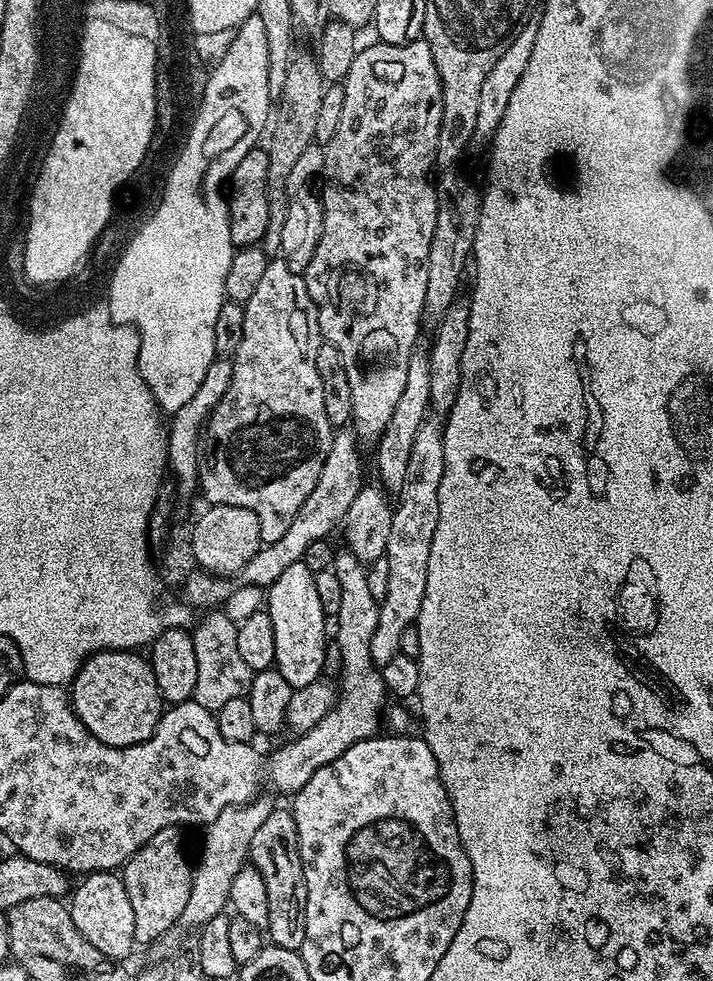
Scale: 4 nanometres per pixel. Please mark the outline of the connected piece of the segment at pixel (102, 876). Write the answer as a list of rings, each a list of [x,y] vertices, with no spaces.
[[[110,871],[89,872],[81,880],[84,881],[77,888],[75,885],[70,892],[70,897],[72,896],[70,907],[78,934],[82,934],[82,938],[86,938],[86,942],[90,942],[90,946],[94,946],[94,950],[102,950],[102,954],[108,957],[109,960],[123,961],[123,956],[130,955],[132,948],[137,947],[134,938],[134,909],[130,906],[130,894],[126,894],[123,879],[115,871]]]

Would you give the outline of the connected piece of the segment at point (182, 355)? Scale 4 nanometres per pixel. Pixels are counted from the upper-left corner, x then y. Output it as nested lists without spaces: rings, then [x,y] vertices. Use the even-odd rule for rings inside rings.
[[[253,14],[248,24],[244,24],[240,36],[236,36],[231,52],[226,53],[224,68],[217,70],[216,76],[212,76],[212,84],[208,84],[208,100],[202,101],[200,124],[194,126],[192,144],[188,144],[184,160],[180,160],[176,172],[172,172],[168,200],[161,207],[161,216],[137,237],[136,244],[129,246],[128,257],[121,262],[120,273],[112,283],[114,321],[140,328],[141,376],[146,386],[150,386],[150,394],[154,394],[161,413],[182,410],[182,406],[194,398],[198,386],[202,386],[202,378],[206,378],[206,370],[210,370],[210,364],[218,357],[214,346],[214,325],[218,322],[218,310],[222,310],[226,299],[226,270],[230,270],[234,251],[225,188],[238,162],[261,143],[270,124],[273,104],[267,85],[266,31],[259,16]]]

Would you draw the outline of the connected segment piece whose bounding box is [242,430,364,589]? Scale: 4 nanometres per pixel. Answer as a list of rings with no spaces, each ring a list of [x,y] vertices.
[[[340,430],[333,435],[330,454],[326,454],[326,462],[322,462],[322,474],[318,474],[318,482],[314,490],[310,490],[310,498],[302,502],[298,514],[294,514],[294,522],[290,522],[290,530],[278,538],[278,542],[267,546],[261,546],[258,554],[246,562],[242,573],[243,583],[257,584],[260,588],[267,589],[282,573],[294,562],[304,560],[307,552],[315,546],[319,540],[324,540],[332,531],[341,527],[346,510],[350,510],[350,502],[360,492],[362,487],[362,470],[364,460],[360,457],[361,445],[355,431]]]

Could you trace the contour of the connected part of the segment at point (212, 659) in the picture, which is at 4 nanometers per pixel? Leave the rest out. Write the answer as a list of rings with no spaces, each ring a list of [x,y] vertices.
[[[222,610],[209,612],[212,613],[206,615],[191,631],[195,658],[198,659],[193,700],[204,709],[215,712],[231,699],[247,695],[254,673],[239,653],[236,624]]]

